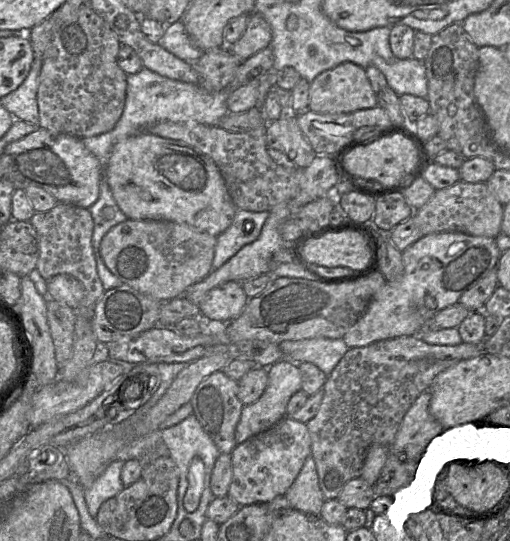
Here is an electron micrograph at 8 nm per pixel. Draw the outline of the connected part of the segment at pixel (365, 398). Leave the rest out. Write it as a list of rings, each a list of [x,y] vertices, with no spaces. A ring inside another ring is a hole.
[[[417,335],[401,336],[365,347],[350,348],[327,377],[320,408],[316,416],[306,424],[311,437],[311,455],[315,461],[319,486],[325,501],[337,499],[349,481],[361,476],[365,455],[372,445],[390,447],[393,444],[405,414],[416,399],[429,390],[440,372],[483,353],[484,342],[462,342],[455,346],[430,345]]]

